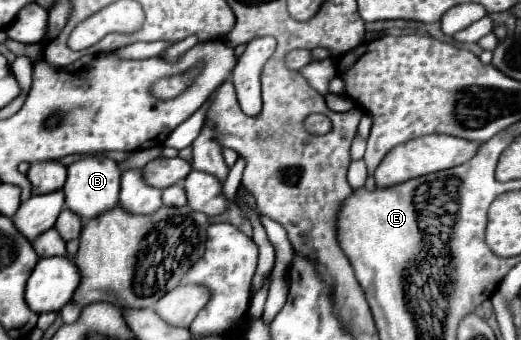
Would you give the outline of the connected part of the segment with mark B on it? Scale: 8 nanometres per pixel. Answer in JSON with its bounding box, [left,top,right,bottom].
[63,154,121,220]

